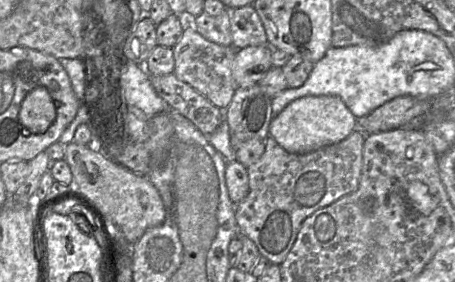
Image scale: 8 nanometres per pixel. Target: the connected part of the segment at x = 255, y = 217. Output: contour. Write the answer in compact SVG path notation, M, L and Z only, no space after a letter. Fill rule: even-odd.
M356 128L342 141L305 154L289 153L267 136L263 155L247 168L248 194L235 205L238 233L250 238L261 256L280 265L308 216L358 188L365 136Z

